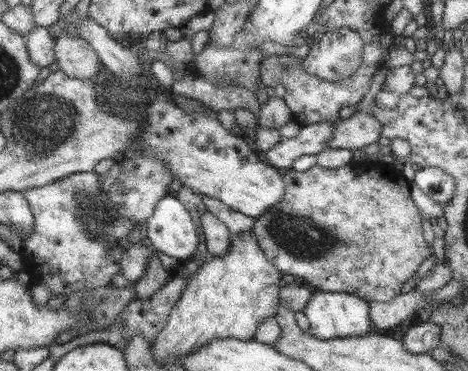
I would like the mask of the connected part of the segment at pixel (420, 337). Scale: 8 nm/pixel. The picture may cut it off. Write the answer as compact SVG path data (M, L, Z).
M428 320L417 321L402 336L403 348L412 354L426 354L439 346L440 330L437 324Z

